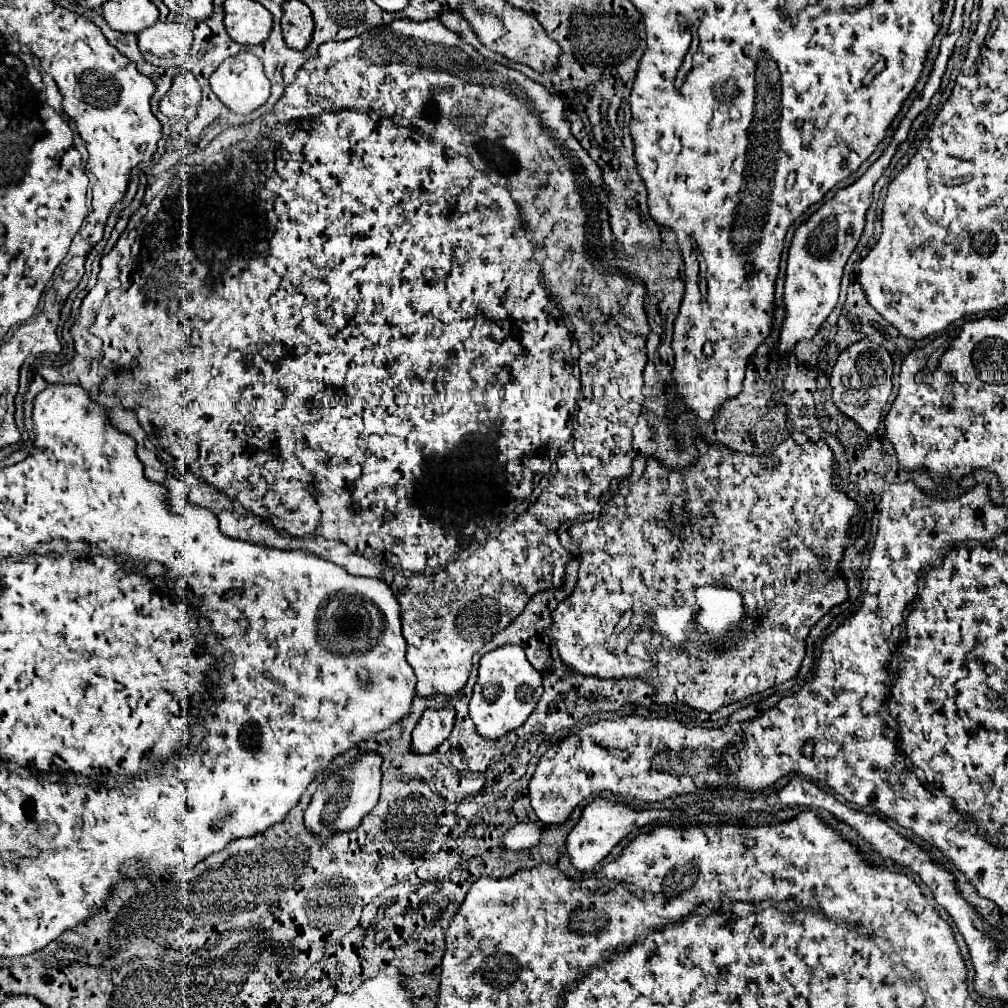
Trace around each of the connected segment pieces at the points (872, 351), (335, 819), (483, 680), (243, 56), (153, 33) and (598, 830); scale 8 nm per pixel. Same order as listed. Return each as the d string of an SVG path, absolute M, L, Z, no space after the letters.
M862 339L848 349L844 349L832 369L830 375L830 387L832 387L832 401L834 405L850 417L862 431L876 433L882 417L882 409L890 397L892 391L892 359L888 351L872 343L870 339Z
M376 751L360 753L356 761L348 763L344 769L338 769L338 771L350 771L346 777L332 773L318 785L304 813L304 823L320 843L326 843L338 831L352 831L354 827L358 827L362 817L376 807L380 797L380 781L382 781L380 765L382 765L382 755L378 755Z
M502 645L480 659L478 681L470 699L470 717L482 737L502 737L518 729L534 711L542 695L542 675L528 663L520 645Z
M240 51L238 55L228 57L226 61L222 61L222 65L212 73L210 85L212 85L212 91L216 93L216 97L222 103L226 103L226 107L230 111L242 113L242 115L252 113L254 109L264 105L270 97L270 81L264 75L262 61L258 57L254 57L250 51Z
M156 21L152 27L146 27L138 33L138 47L142 57L156 67L182 67L192 47L192 31L182 23Z
M594 799L592 803L588 803L584 807L580 821L574 825L574 829L570 831L570 835L566 839L566 847L568 847L568 855L572 859L572 865L576 869L580 869L580 871L592 871L630 831L639 830L655 820L669 821L671 811L675 811L675 808L640 811L640 809L634 809L634 807L626 805L626 803Z

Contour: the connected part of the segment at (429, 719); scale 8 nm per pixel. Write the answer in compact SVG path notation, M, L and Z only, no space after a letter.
M450 705L442 709L426 709L418 721L418 727L412 731L412 747L418 753L430 753L434 747L446 741L452 731L454 717L456 711Z

